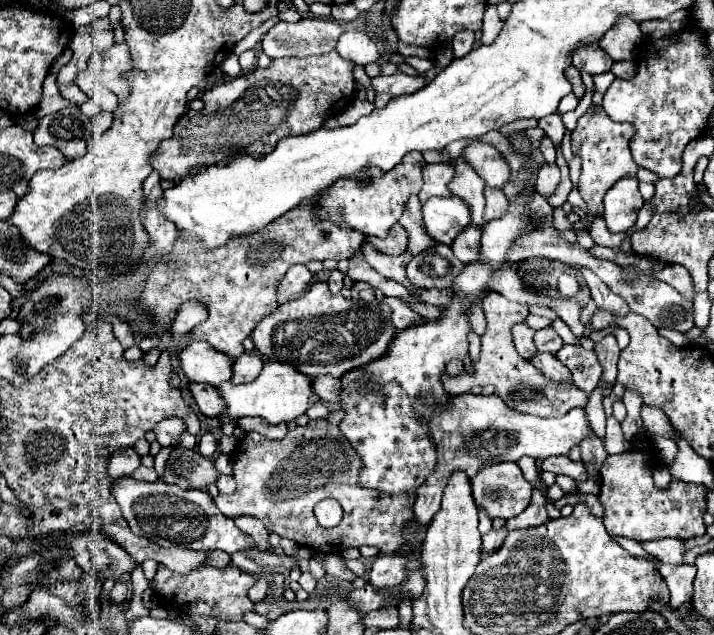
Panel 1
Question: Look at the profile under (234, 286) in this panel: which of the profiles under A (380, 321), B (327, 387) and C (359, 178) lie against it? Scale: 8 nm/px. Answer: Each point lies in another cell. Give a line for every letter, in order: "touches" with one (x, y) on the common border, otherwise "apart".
A: touches (261, 319)
B: apart
C: touches (334, 221)

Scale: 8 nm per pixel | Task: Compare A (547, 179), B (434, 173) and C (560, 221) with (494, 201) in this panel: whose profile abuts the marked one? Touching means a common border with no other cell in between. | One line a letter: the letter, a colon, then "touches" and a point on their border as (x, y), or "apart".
A: apart
B: apart
C: apart

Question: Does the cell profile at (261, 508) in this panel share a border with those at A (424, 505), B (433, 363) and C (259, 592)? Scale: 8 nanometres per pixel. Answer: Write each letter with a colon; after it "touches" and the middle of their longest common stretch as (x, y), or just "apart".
A: touches (414, 515)
B: touches (362, 461)
C: apart

